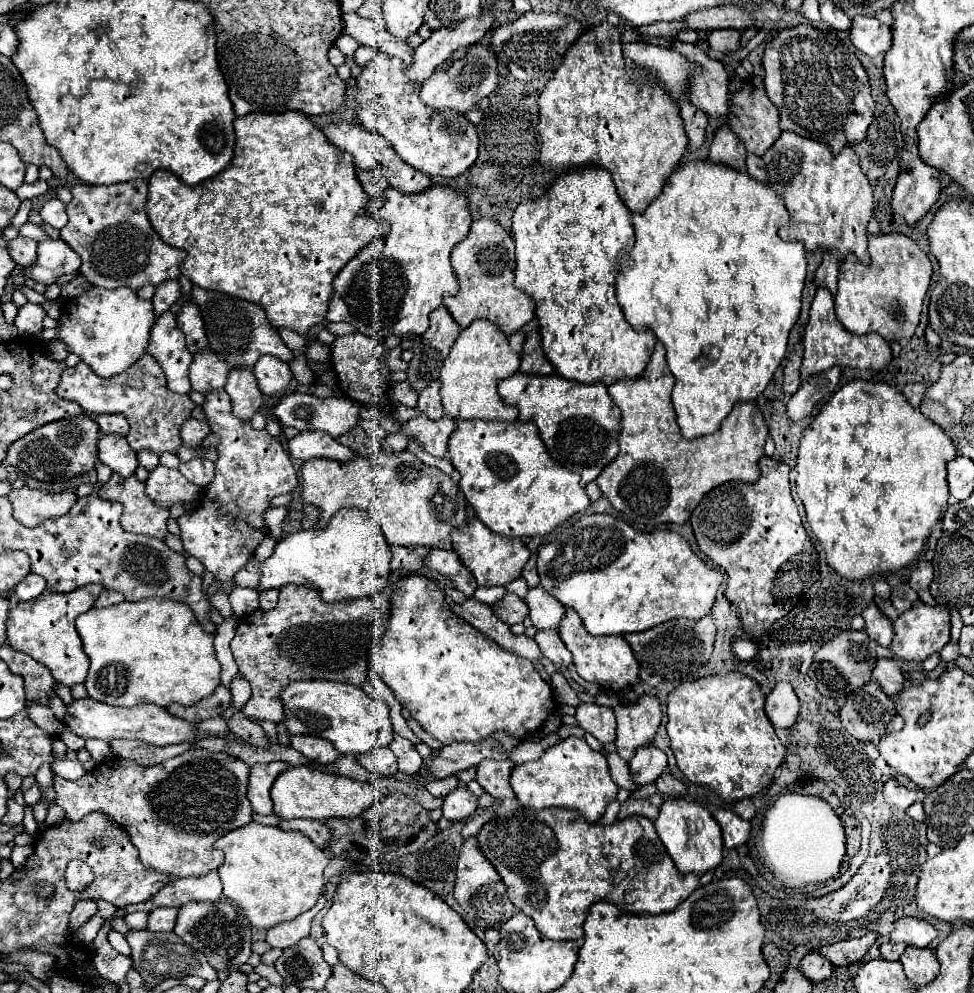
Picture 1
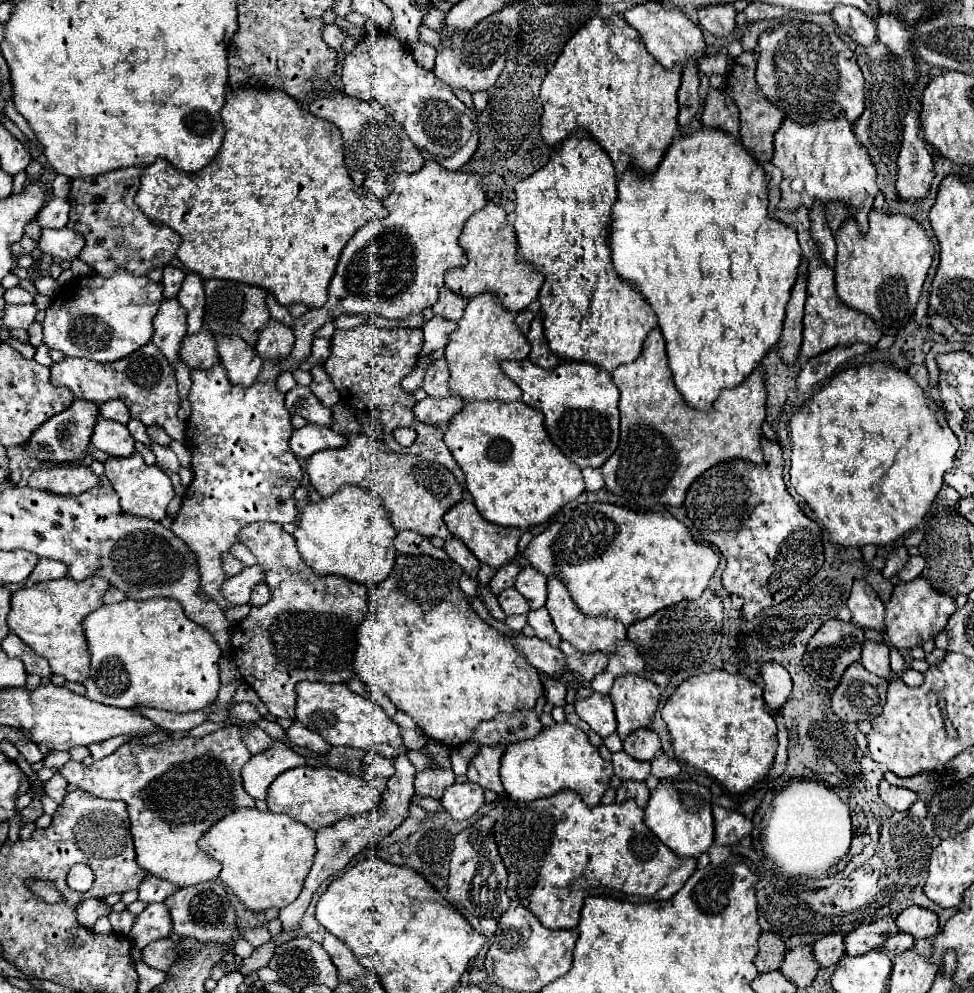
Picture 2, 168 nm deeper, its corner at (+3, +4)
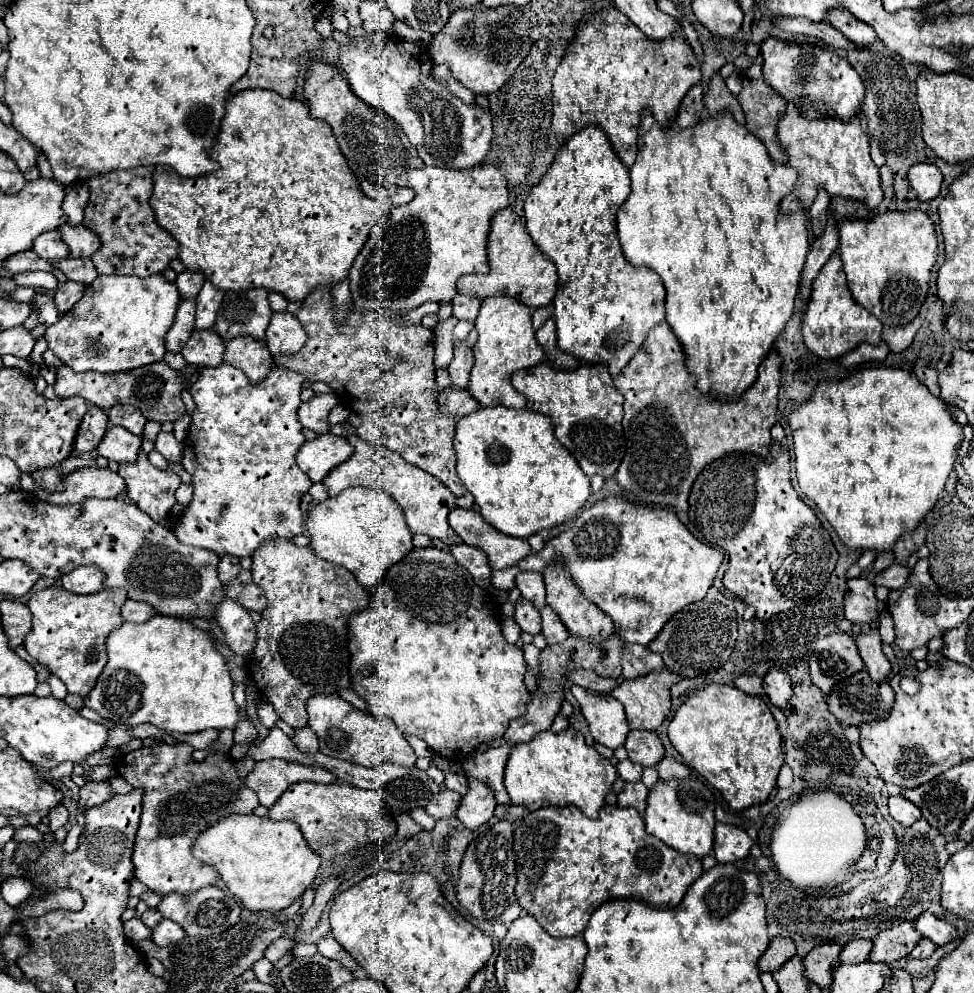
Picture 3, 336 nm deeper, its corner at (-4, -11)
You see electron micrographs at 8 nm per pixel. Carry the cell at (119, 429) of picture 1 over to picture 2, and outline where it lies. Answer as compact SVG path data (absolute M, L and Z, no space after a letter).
M110 400L106 404L100 404L100 416L106 420L116 420L120 424L128 424L130 420L130 412L126 408L126 404L122 404L120 400Z

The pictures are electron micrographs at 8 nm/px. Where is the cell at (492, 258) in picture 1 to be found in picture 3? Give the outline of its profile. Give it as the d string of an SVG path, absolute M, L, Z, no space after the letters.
M509 207L501 209L493 217L491 231L489 231L489 265L491 265L491 271L487 275L461 277L457 281L457 293L473 295L479 299L485 299L491 295L509 295L513 299L527 303L527 307L531 309L547 307L551 303L557 289L555 263L547 255L541 255L539 247L527 235L523 217L519 217Z

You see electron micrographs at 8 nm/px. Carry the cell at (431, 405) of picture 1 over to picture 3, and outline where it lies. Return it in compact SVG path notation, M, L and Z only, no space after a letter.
M459 341L453 347L453 361L449 365L449 375L451 375L451 383L457 387L465 387L469 383L469 373L473 369L475 363L475 355L473 355L473 347L467 341Z

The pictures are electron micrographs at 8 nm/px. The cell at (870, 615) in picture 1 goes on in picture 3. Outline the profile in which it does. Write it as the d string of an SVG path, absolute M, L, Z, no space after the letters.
M863 577L849 579L847 591L845 591L845 603L843 603L845 619L859 625L871 625L879 617L875 607L877 607L875 585L871 585Z

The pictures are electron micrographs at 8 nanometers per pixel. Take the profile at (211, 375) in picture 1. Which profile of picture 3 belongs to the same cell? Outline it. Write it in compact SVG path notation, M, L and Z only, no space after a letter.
M195 329L189 341L185 343L181 355L191 365L217 367L223 363L223 351L225 351L225 341L213 329L207 331Z

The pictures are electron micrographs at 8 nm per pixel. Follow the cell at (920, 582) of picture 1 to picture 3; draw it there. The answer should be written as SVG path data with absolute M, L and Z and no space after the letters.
M893 563L887 569L883 569L881 573L877 573L875 585L883 585L887 589L899 589L907 583L907 577L909 577L909 569L903 567L903 565Z

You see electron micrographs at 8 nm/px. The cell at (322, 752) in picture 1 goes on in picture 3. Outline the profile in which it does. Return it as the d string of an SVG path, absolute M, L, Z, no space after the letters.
M311 727L297 729L291 739L297 745L297 749L303 751L303 753L317 753L319 751L319 741L317 741L317 735Z

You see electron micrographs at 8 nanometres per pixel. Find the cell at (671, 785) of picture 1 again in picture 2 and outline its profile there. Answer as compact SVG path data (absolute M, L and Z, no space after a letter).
M658 754L652 760L652 774L656 778L674 778L680 774L680 764L674 758L668 758L666 754Z

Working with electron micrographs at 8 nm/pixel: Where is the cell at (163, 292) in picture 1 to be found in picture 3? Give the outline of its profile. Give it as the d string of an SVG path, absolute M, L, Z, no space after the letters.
M185 269L183 273L177 275L177 287L179 287L179 293L183 299L195 299L197 293L201 291L203 283L205 283L205 275L201 271L189 271Z

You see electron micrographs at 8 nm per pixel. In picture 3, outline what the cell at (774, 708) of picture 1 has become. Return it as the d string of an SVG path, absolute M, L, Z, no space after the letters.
M769 669L765 673L765 677L763 677L763 689L765 689L767 697L771 699L771 703L775 707L779 707L779 709L783 709L785 703L789 701L789 697L793 695L789 673L777 671L777 669Z

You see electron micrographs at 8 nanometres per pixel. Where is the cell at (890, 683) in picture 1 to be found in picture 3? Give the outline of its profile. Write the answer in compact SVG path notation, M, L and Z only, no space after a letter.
M865 629L855 637L857 649L861 651L861 659L867 667L867 673L875 679L881 681L891 673L891 663L881 651L881 639L877 629Z

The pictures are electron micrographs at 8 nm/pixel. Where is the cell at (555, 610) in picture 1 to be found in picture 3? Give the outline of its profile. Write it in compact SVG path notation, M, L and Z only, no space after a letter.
M521 571L515 577L515 585L521 591L521 597L531 601L539 611L545 607L545 583L543 575L535 571Z

